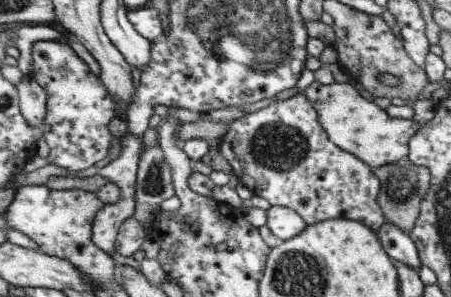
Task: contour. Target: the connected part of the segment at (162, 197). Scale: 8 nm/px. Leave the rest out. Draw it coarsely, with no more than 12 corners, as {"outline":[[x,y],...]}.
{"outline":[[161,144],[146,147],[137,169],[135,214],[141,221],[176,196]]}

